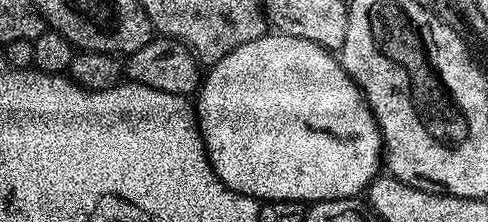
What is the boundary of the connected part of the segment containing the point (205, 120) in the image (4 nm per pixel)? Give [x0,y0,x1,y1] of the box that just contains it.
[194,32,384,204]

